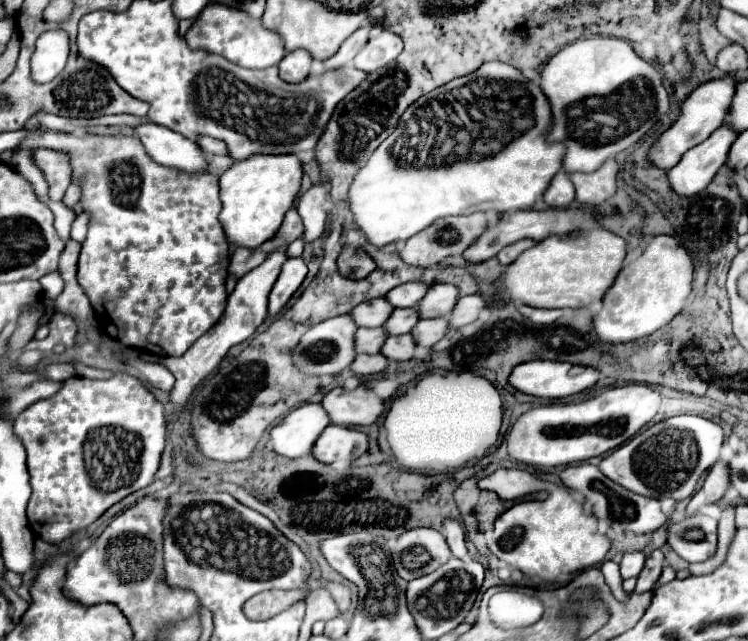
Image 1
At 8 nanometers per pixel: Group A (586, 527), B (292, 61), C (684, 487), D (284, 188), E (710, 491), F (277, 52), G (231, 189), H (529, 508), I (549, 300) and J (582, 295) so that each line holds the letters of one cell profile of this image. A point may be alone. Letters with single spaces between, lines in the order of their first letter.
A H
B
C
D G
E
F
I J

